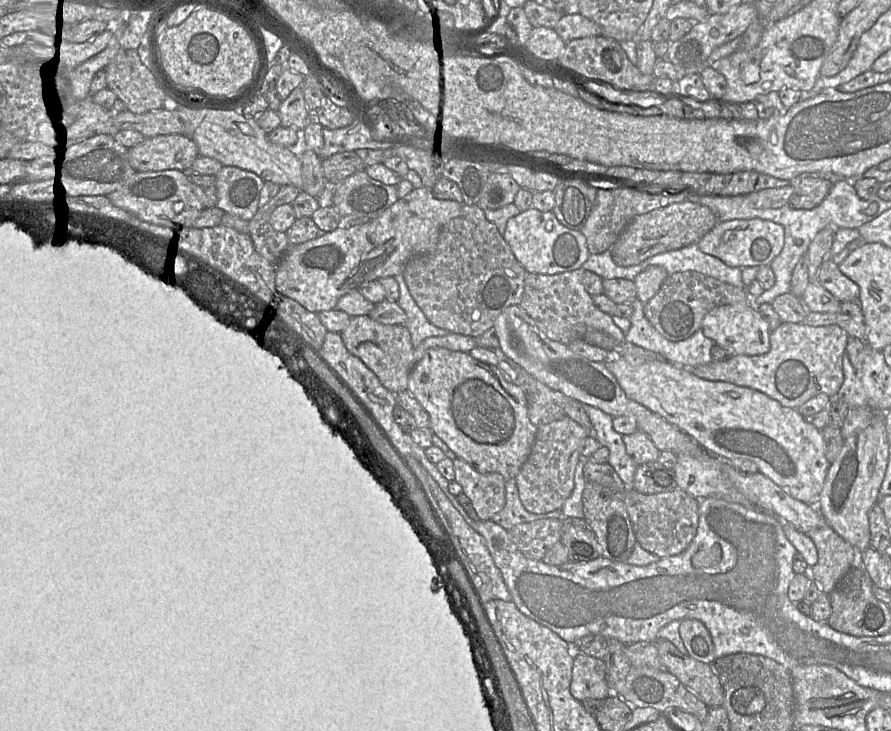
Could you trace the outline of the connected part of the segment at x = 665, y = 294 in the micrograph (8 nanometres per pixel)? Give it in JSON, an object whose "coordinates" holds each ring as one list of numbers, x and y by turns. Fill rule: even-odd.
{"coordinates":[[677,272,669,275,658,292,644,304,644,315,665,338,671,341,681,341,701,329,704,316,715,307,749,304,751,299,746,289,736,287,700,272]]}

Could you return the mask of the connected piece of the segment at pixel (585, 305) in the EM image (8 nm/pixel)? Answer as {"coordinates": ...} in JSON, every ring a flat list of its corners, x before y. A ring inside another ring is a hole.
{"coordinates":[[581,267,554,275,527,273,520,307,549,339,565,345,582,339,587,331,593,330,602,331,617,342,625,341,625,334,614,324,612,315,599,310,594,305,592,296,585,290,584,272,585,270]]}

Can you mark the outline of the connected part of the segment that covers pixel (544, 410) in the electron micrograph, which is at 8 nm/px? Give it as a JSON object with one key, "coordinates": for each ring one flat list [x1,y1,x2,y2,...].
{"coordinates":[[523,369,517,376,517,385,525,393,528,417,536,427,566,416,564,407,570,398,563,393,549,388]]}

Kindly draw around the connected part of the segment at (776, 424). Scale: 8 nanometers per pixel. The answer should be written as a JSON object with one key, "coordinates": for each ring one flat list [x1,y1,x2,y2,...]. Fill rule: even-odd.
{"coordinates":[[610,353,605,366,614,375,629,399,679,428,710,454,723,461,752,461,757,465,760,473,770,478,794,499,811,505,817,504,830,463,825,455,822,432,808,423,797,409,784,407,778,401,751,388,699,378,688,368,682,368,664,359,631,364,624,358]]}

